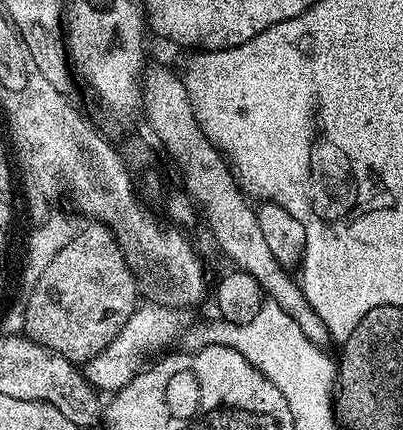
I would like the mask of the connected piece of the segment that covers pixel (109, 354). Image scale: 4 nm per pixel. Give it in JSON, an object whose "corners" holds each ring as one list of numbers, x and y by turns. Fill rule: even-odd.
{"corners":[[146,301,139,304,124,328,107,345,83,364,83,375,95,390,105,393,119,391,156,356,163,354,180,335,188,323,189,312,181,307,168,307,162,303]]}

